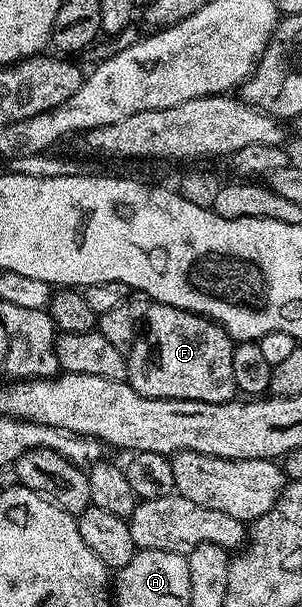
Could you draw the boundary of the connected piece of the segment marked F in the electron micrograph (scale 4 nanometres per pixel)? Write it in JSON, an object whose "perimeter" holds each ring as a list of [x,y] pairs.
{"perimeter":[[[152,303],[149,306],[149,309],[142,313],[142,328],[132,345],[132,350],[126,354],[128,363],[126,380],[134,387],[134,391],[147,397],[161,397],[175,401],[222,403],[233,400],[238,393],[234,383],[234,363],[232,362],[234,338],[225,331],[223,325],[173,305]]]}

